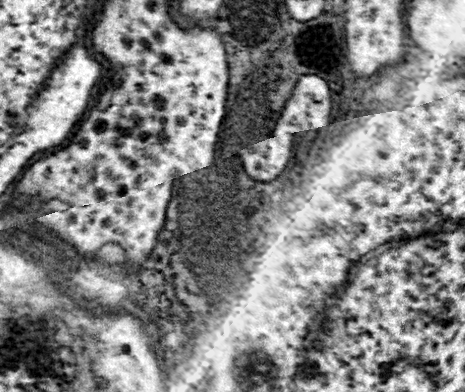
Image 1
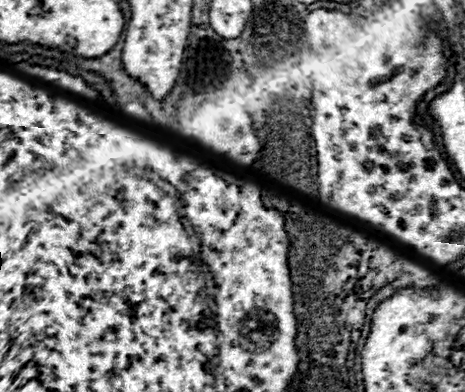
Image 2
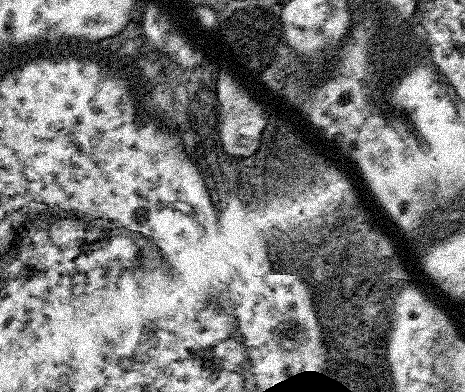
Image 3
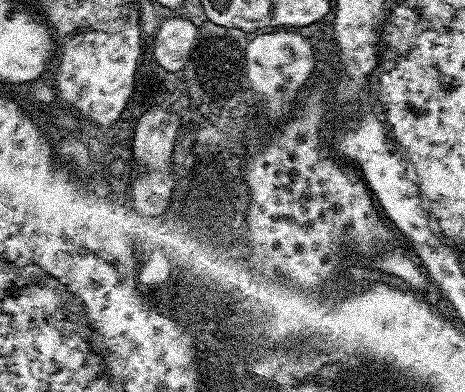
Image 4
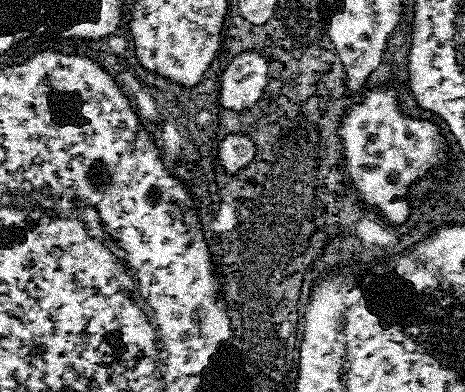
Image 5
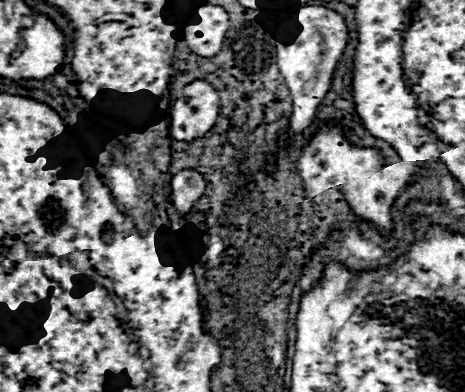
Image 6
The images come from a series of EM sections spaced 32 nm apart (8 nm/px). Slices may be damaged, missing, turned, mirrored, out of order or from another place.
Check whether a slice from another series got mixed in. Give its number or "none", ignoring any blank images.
none

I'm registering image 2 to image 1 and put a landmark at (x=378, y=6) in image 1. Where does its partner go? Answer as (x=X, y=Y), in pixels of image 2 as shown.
(x=155, y=12)

